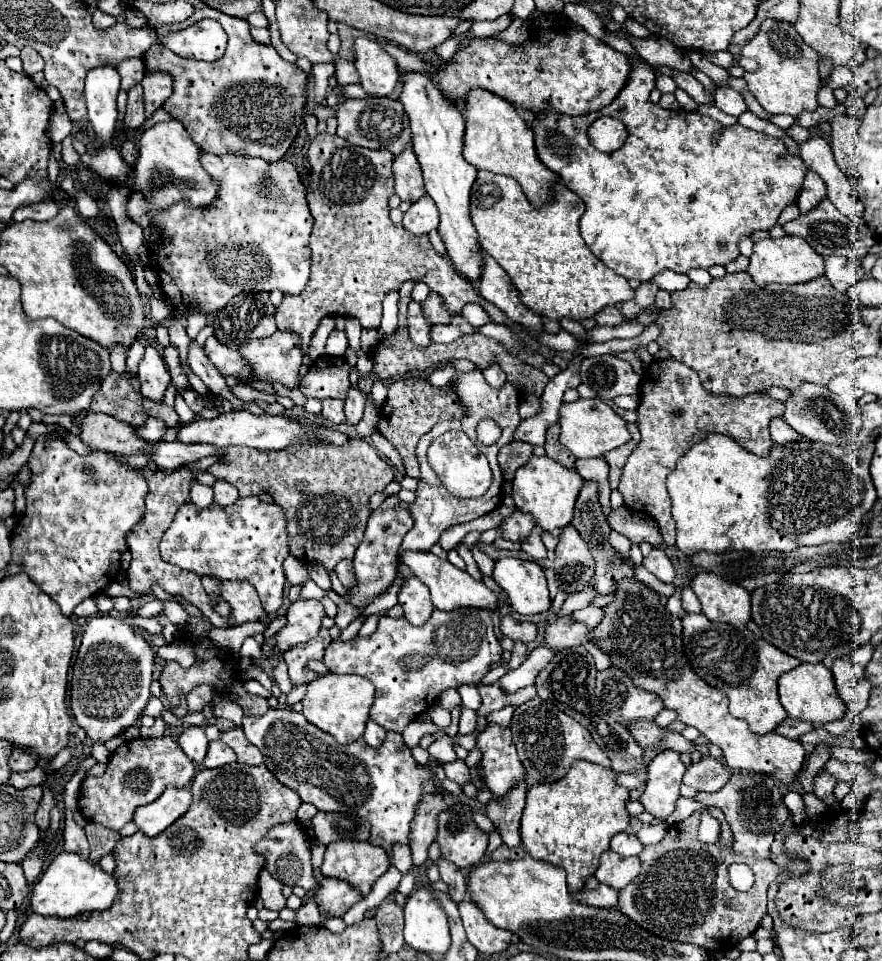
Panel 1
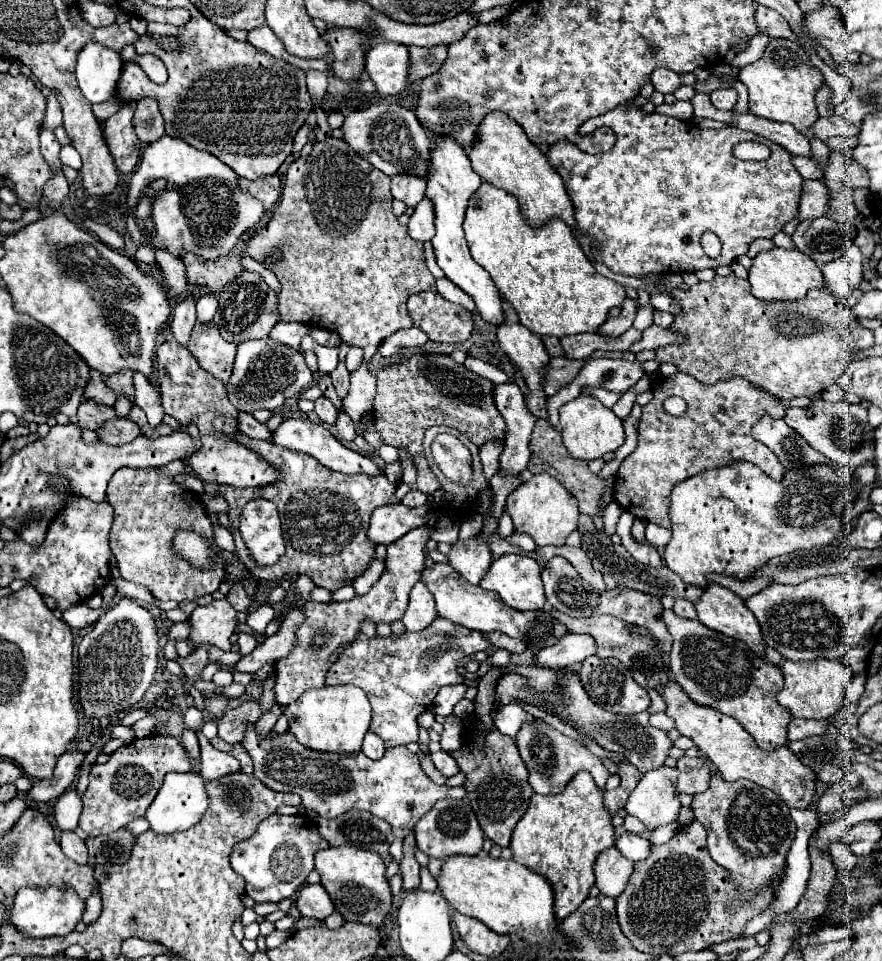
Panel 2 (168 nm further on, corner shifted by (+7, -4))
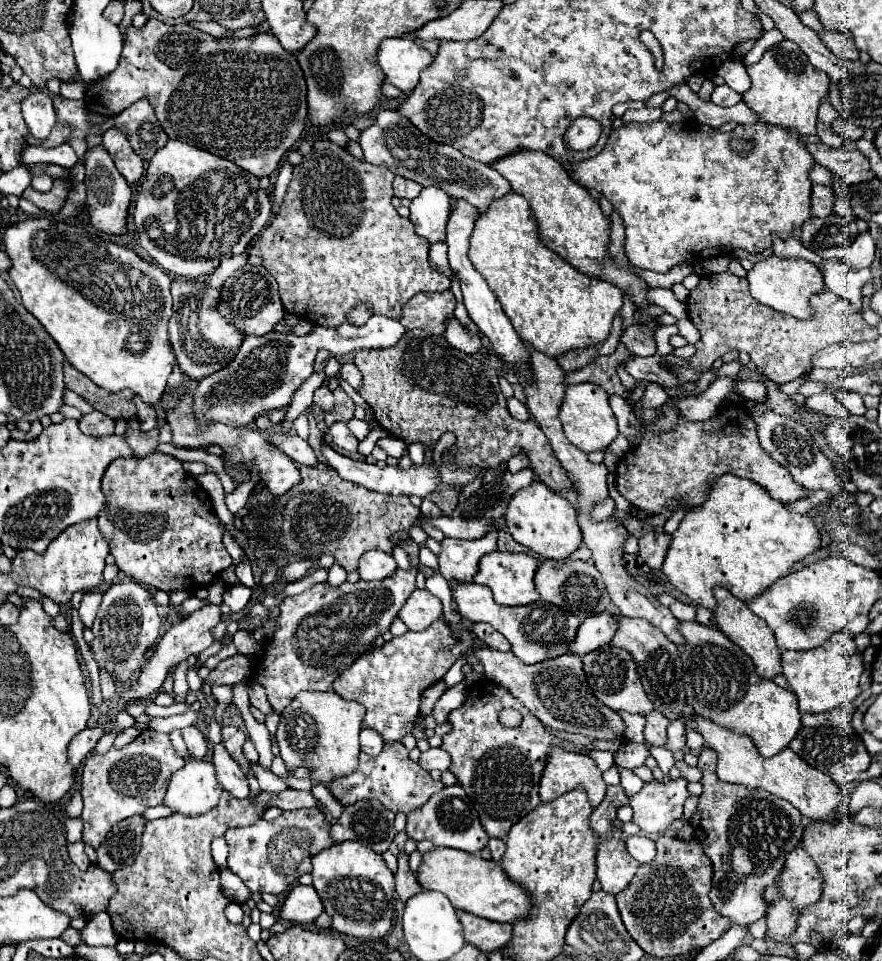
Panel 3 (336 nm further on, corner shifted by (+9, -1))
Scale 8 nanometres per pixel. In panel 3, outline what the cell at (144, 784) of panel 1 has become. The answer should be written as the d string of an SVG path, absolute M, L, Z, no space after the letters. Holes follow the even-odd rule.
M151 729L143 731L135 741L121 749L111 747L103 755L89 755L81 775L81 795L85 803L81 815L83 841L97 849L113 825L127 817L141 815L149 807L161 805L171 775L183 765L185 761L175 755L169 735Z

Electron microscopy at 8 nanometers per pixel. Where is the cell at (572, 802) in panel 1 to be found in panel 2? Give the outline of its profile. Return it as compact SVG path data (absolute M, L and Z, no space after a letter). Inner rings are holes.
M577 772L567 788L559 794L533 794L527 806L527 812L523 818L517 822L513 836L511 836L511 850L513 850L513 860L535 870L537 874L545 876L555 892L555 914L557 920L563 920L575 908L589 896L589 888L595 884L593 876L593 864L605 848L611 848L615 844L615 830L613 822L609 816L609 810L603 804L603 790L597 788L595 780L591 780L589 772Z

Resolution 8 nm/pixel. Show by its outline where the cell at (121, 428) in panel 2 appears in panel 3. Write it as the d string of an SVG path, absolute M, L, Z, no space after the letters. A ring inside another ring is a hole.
M91 411L87 415L81 415L77 425L85 435L93 435L93 437L113 435L113 429L115 429L115 421L109 421L109 417L105 417L99 411Z

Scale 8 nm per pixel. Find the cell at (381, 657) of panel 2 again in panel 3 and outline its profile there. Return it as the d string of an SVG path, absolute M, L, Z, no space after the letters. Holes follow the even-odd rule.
M441 617L437 619L429 629L425 631L407 631L401 637L393 637L389 643L385 643L383 647L371 647L369 653L363 653L335 683L333 689L337 695L341 695L343 699L351 699L361 703L367 713L363 717L363 727L377 731L383 741L401 741L401 737L411 733L411 727L415 723L415 719L419 717L419 703L421 703L421 693L431 687L433 683L441 681L443 675L447 673L447 669L473 645L473 635L471 631L453 631L451 625Z

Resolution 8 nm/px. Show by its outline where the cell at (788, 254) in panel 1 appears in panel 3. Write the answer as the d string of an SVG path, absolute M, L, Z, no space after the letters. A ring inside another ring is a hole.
M771 255L765 261L755 263L755 267L747 273L747 281L749 281L749 291L755 301L759 301L761 305L767 305L775 311L793 315L797 319L813 317L813 311L809 307L809 299L815 293L821 293L825 287L823 275L817 265L801 261L801 259L779 259L775 255Z

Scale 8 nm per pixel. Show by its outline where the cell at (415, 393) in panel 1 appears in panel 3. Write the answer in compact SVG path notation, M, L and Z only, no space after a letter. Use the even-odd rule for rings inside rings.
M411 329L393 347L357 351L353 363L363 373L363 385L357 393L369 403L377 423L383 429L387 429L391 435L403 439L407 445L421 441L425 447L431 449L445 431L451 431L457 435L457 455L459 451L463 453L463 469L497 467L501 461L509 461L519 451L525 451L537 477L547 487L551 487L553 491L571 487L569 477L565 477L565 469L561 469L561 465L555 461L551 445L547 437L541 433L539 425L533 419L517 421L507 411L507 403L499 389L499 379L495 369L491 369L489 365L477 361L467 353L449 347L445 337L435 337L435 335L427 335L421 329Z

